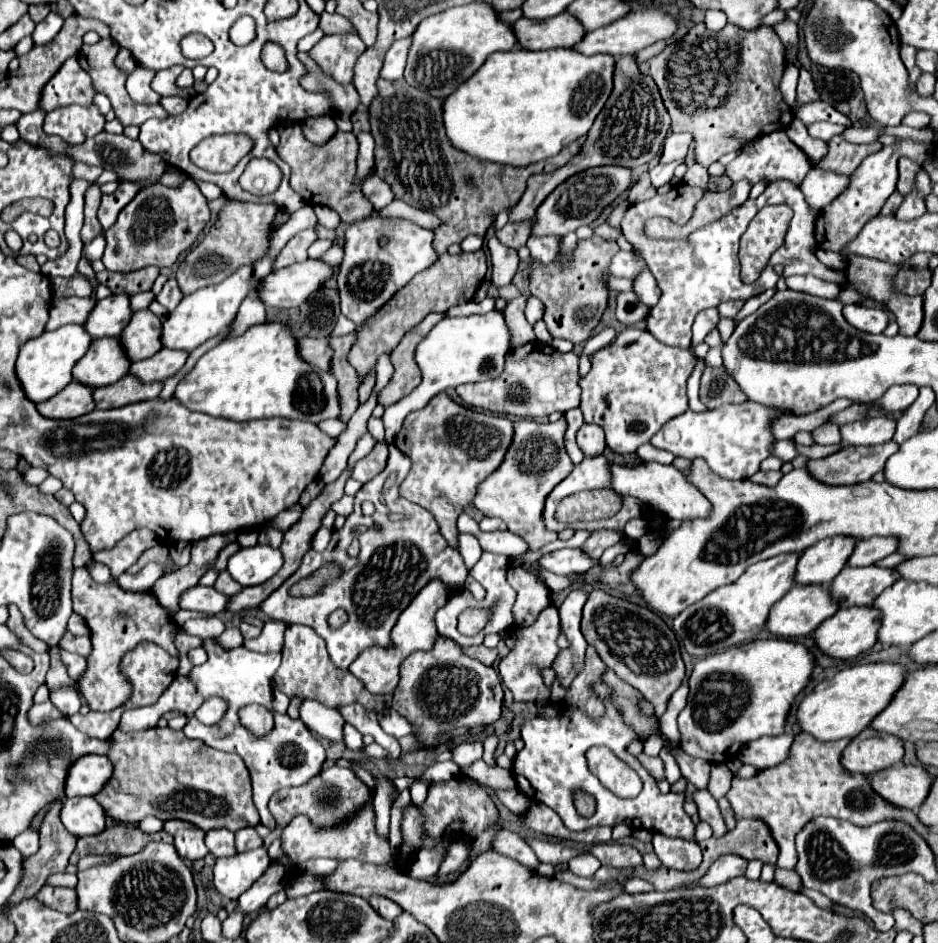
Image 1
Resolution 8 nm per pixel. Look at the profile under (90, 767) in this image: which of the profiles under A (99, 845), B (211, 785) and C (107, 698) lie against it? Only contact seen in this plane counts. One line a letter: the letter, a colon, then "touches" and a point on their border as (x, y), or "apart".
A: apart
B: touches (112, 774)
C: apart

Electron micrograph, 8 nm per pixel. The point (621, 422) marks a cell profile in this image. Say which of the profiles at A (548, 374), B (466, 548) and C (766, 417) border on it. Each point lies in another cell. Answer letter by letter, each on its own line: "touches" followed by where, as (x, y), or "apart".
A: touches (580, 391)
B: apart
C: touches (667, 422)

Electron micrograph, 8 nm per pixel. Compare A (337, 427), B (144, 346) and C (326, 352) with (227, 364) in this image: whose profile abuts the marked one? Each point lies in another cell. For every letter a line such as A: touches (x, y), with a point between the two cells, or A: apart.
A: touches (327, 419)
B: apart
C: touches (307, 361)

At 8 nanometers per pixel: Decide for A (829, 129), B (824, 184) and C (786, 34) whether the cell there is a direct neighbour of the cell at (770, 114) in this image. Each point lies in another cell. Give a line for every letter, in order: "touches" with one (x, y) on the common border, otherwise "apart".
A: touches (818, 137)
B: touches (830, 171)
C: touches (781, 43)

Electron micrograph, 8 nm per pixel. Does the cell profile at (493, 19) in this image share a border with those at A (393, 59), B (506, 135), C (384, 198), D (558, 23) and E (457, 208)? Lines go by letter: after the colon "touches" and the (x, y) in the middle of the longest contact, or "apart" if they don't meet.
A: touches (406, 58)
B: touches (480, 68)
C: apart
D: touches (515, 34)
E: touches (423, 91)

